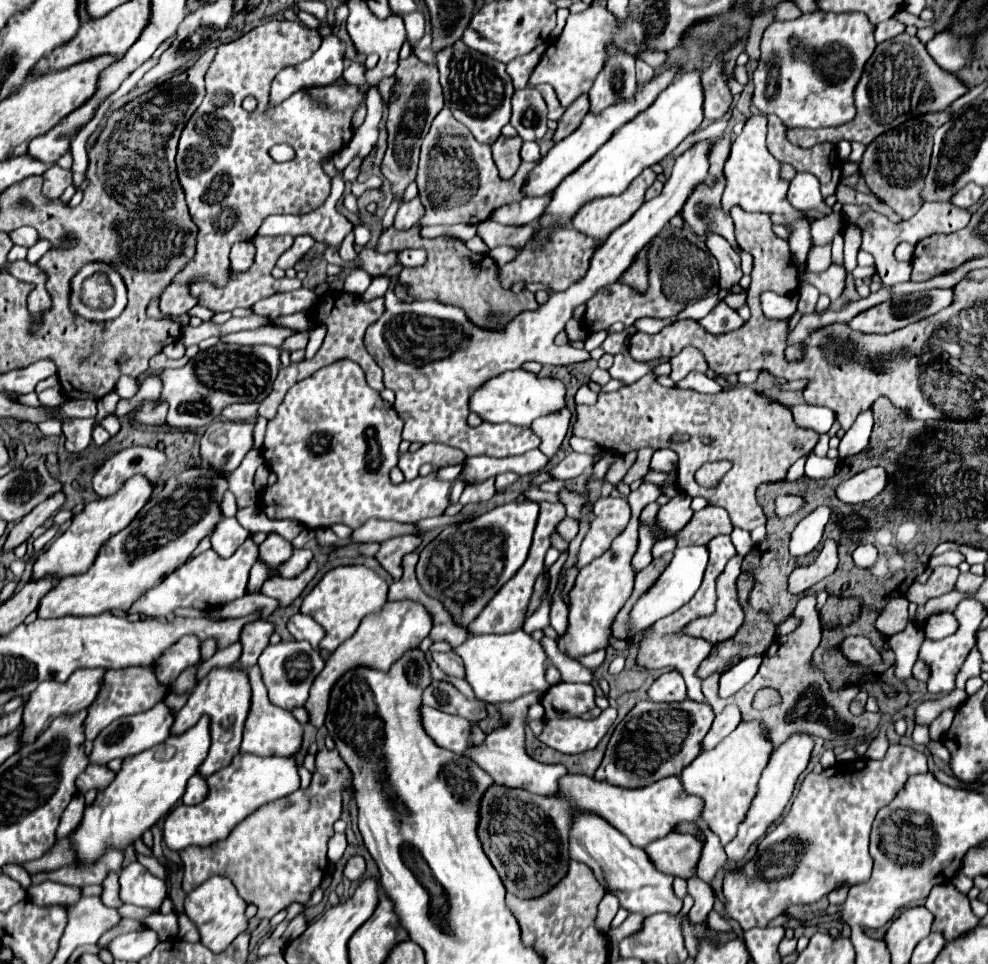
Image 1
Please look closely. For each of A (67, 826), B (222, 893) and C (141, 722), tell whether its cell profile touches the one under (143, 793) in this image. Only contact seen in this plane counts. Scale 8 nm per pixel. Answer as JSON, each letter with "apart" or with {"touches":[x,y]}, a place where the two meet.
{"A":{"touches":[80,822]},"B":"apart","C":{"touches":[147,748]}}

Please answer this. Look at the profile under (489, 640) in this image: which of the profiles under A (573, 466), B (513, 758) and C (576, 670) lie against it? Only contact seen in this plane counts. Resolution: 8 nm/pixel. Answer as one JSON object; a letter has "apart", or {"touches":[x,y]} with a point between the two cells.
{"A":"apart","B":{"touches":[519,697]},"C":{"touches":[544,651]}}

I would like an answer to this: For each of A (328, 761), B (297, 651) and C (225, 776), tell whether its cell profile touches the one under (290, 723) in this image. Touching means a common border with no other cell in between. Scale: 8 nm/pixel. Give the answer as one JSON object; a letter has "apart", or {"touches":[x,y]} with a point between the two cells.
{"A":"apart","B":{"touches":[267,694]},"C":{"touches":[266,756]}}

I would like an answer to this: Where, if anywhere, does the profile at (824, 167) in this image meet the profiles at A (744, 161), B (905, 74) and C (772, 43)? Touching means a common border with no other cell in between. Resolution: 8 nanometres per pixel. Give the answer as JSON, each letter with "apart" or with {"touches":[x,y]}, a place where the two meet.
{"A":{"touches":[766,143]},"B":{"touches":[806,147]},"C":{"touches":[779,119]}}

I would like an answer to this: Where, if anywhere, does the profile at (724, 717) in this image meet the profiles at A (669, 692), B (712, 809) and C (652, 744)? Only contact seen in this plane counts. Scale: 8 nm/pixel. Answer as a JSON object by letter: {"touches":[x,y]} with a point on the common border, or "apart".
{"A":"apart","B":{"touches":[723,738]},"C":{"touches":[708,731]}}

